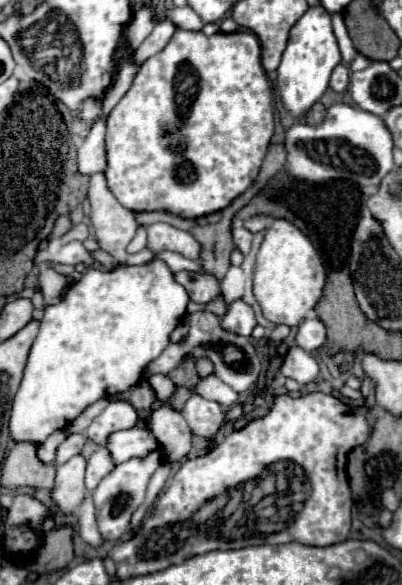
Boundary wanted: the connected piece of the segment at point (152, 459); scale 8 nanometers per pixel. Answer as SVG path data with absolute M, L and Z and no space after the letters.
M157 446L155 450L151 450L145 458L131 458L123 464L117 464L113 468L113 472L109 472L103 478L103 488L95 490L95 508L97 508L97 526L99 532L103 536L103 540L119 540L125 530L129 528L129 520L131 514L141 506L141 502L145 500L145 490L147 484L151 480L151 476L155 474L155 470L163 464L163 452Z

